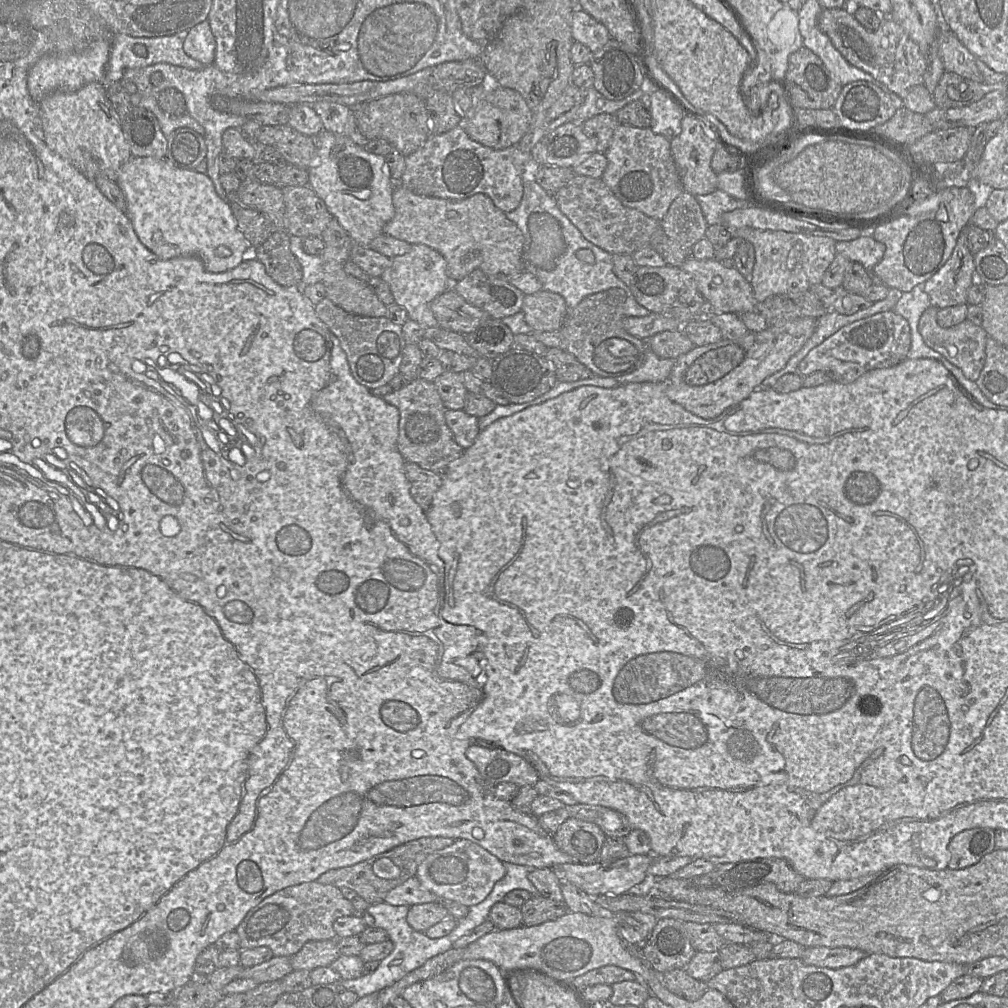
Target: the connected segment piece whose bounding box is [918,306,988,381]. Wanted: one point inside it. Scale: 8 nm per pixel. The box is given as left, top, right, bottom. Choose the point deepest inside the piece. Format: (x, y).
(963, 345)

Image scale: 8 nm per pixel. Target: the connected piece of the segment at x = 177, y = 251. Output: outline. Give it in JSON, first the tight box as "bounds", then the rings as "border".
{"bounds":[115,157,256,273],"border":[[[132,157],[121,167],[115,183],[125,196],[125,214],[139,240],[160,259],[196,257],[211,273],[226,272],[246,259],[255,259],[256,247],[238,230],[230,204],[217,195],[206,174],[176,168],[166,159]]]}

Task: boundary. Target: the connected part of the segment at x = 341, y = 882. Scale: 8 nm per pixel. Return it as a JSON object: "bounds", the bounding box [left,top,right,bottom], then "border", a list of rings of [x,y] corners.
{"bounds":[317,837,453,904],"border":[[[422,837],[398,845],[368,860],[351,866],[331,869],[317,878],[321,884],[351,888],[369,904],[383,902],[387,893],[412,877],[416,877],[417,869],[423,860],[433,852],[453,844],[449,837]]]}

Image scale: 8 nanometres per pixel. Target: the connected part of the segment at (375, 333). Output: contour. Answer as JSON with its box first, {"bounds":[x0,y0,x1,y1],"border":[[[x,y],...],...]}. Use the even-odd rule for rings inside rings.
{"bounds":[315,297,406,390],"border":[[[326,297],[315,305],[315,310],[338,338],[346,353],[351,374],[358,383],[371,390],[388,384],[396,374],[401,374],[400,364],[406,347],[401,325],[386,316],[366,317],[348,313]]]}

